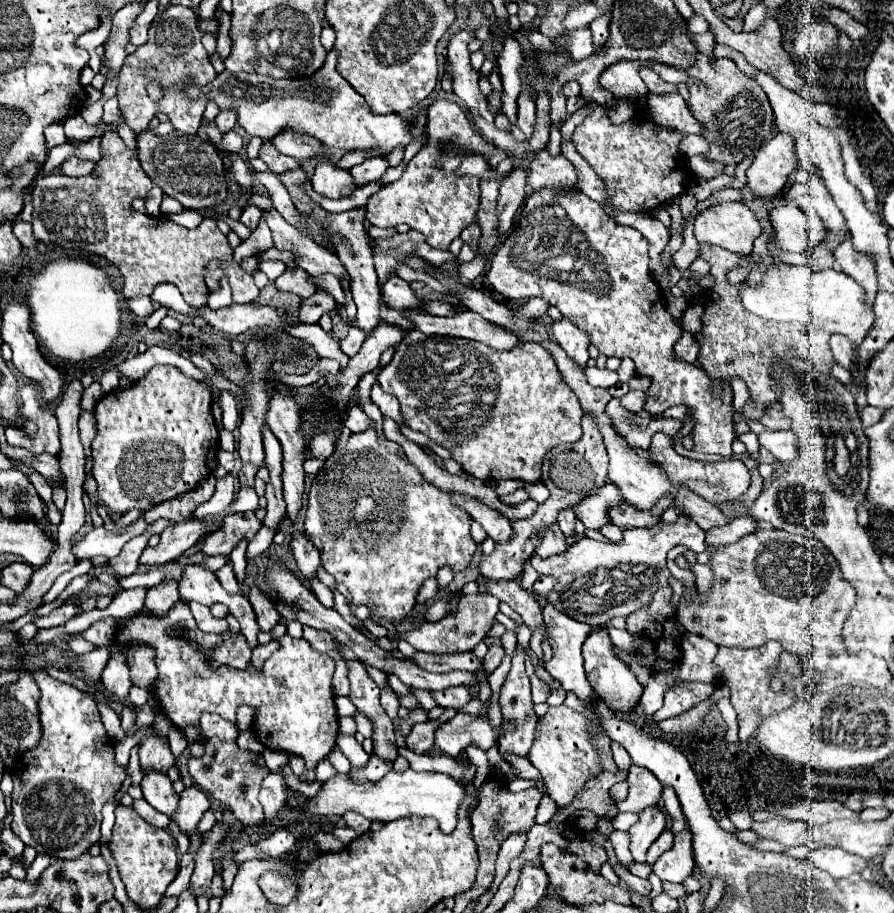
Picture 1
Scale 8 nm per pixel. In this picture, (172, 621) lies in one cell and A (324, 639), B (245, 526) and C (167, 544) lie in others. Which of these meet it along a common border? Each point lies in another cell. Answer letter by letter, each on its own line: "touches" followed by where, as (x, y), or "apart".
A: touches (313, 647)
B: apart
C: apart

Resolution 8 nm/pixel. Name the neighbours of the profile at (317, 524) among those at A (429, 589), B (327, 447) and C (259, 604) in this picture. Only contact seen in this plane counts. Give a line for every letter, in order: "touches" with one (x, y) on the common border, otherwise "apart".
A: touches (421, 586)
B: touches (332, 451)
C: apart

